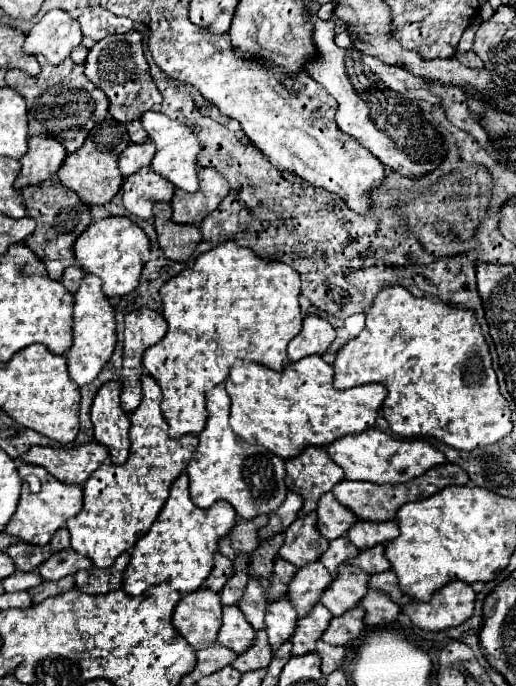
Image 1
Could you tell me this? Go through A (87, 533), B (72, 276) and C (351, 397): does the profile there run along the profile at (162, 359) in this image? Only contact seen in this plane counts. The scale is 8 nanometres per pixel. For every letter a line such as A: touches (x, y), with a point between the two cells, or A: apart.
A: touches (161, 411)
B: apart
C: touches (257, 364)

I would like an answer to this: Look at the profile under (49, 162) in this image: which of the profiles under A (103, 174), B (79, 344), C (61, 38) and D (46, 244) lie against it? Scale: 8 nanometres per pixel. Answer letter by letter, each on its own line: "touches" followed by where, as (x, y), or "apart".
A: touches (61, 165)
B: apart
C: apart
D: touches (37, 183)

